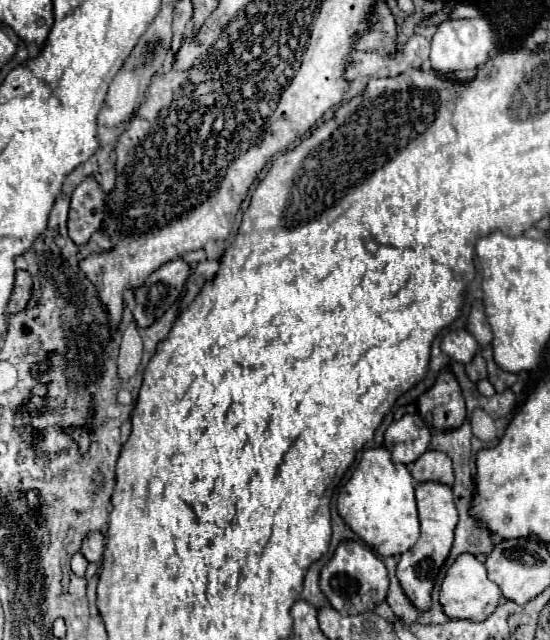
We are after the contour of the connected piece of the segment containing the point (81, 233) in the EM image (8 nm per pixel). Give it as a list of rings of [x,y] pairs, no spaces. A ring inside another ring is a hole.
[[[85,177],[81,185],[71,195],[69,209],[69,237],[75,245],[85,245],[97,227],[105,219],[105,201],[107,193],[95,181],[95,177]]]

